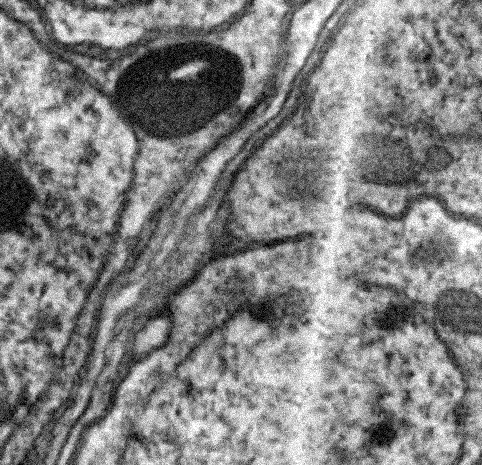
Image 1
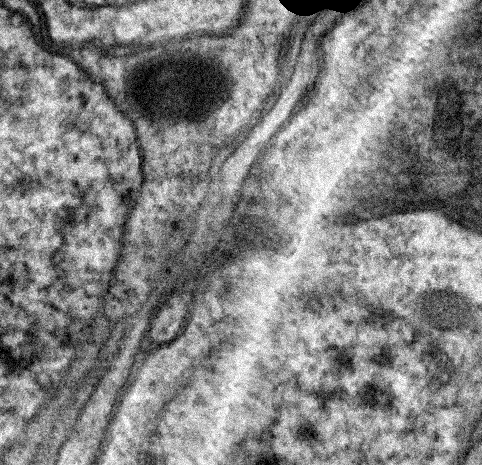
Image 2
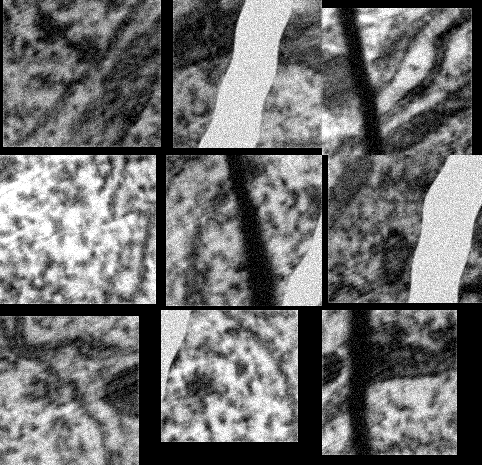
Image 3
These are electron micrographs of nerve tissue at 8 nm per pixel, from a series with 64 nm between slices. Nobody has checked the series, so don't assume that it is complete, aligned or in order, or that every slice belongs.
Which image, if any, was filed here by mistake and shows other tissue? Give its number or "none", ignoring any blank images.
none

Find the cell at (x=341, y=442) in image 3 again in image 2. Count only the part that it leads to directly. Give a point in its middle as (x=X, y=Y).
(x=171, y=321)

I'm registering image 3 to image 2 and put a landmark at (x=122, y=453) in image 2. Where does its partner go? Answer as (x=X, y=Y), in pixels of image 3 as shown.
(x=156, y=112)

